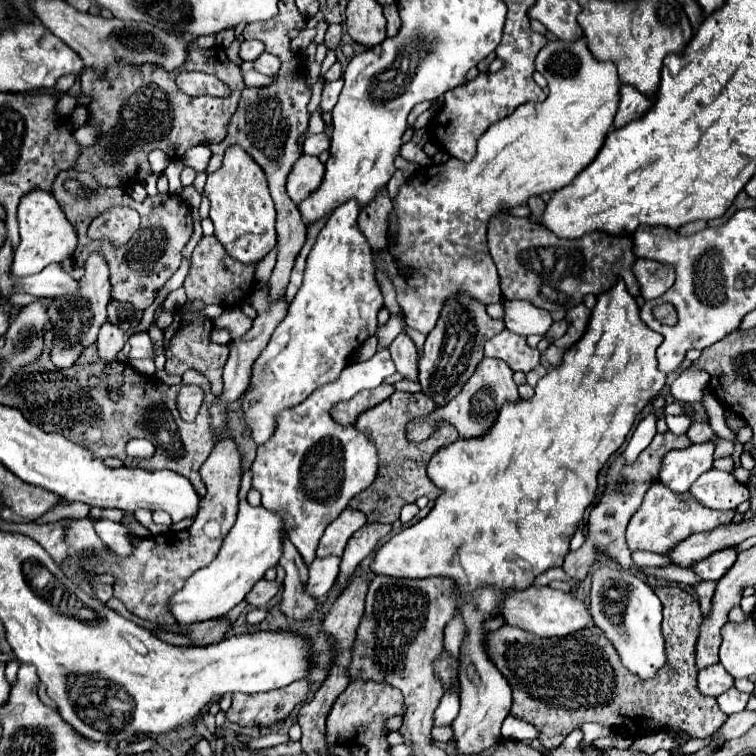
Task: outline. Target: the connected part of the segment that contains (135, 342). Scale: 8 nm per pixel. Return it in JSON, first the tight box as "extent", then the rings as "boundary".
{"extent":[128,331,156,359],"boundary":[[[136,331],[134,335],[130,335],[128,343],[130,343],[132,359],[154,359],[156,351],[154,351],[154,343],[152,343],[148,331]]]}

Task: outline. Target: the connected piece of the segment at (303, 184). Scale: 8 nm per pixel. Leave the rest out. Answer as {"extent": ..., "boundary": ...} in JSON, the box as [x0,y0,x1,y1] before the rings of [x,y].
{"extent":[288,155,324,205],"boundary":[[[302,155],[290,175],[288,175],[288,195],[294,201],[294,205],[300,205],[312,191],[318,189],[318,185],[322,185],[322,177],[324,177],[324,163],[318,157],[310,157],[310,155]]]}

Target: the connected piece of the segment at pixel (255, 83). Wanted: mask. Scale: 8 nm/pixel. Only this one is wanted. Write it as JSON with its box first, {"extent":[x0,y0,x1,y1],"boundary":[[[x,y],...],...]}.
{"extent":[244,69,276,87],"boundary":[[[252,69],[252,71],[244,73],[244,83],[246,83],[246,87],[270,87],[272,83],[276,83],[276,77],[268,77],[268,75],[262,75]]]}

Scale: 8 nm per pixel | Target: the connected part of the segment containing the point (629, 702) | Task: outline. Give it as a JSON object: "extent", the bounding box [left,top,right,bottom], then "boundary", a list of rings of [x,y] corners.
{"extent":[486,587,728,749],"boundary":[[[658,587],[656,595],[664,607],[662,633],[666,637],[668,663],[662,667],[662,673],[654,677],[654,681],[638,681],[636,677],[630,677],[630,673],[626,673],[626,669],[618,661],[616,657],[618,653],[614,653],[614,647],[610,645],[610,641],[594,625],[582,631],[596,631],[596,633],[584,635],[576,631],[572,635],[552,637],[552,639],[534,637],[532,633],[514,629],[510,625],[504,625],[498,631],[486,633],[486,653],[512,687],[510,715],[524,719],[526,723],[532,723],[540,731],[540,743],[544,749],[558,747],[566,739],[566,735],[578,729],[578,725],[584,721],[594,721],[606,727],[624,727],[632,737],[644,735],[646,729],[658,731],[658,727],[674,729],[674,731],[678,729],[688,733],[690,737],[710,737],[724,725],[728,717],[718,709],[716,699],[698,693],[698,687],[696,687],[698,669],[694,665],[694,645],[698,637],[698,625],[702,623],[702,611],[698,601],[686,591],[682,591],[680,587]]]}

